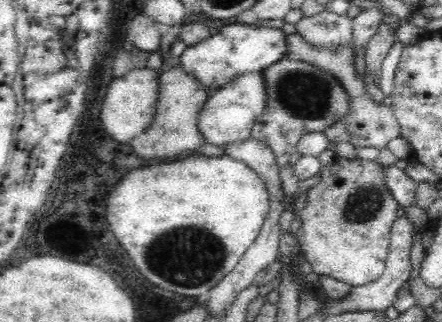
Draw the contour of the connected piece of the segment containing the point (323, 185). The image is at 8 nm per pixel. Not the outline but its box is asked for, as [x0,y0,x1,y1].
[296,157,398,287]

